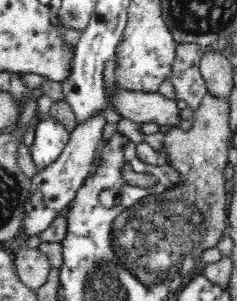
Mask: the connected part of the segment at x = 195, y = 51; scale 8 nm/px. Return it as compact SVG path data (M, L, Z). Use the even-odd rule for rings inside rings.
M180 44L170 77L176 98L185 100L193 110L199 106L205 94L208 94L200 73L201 50L199 44Z

